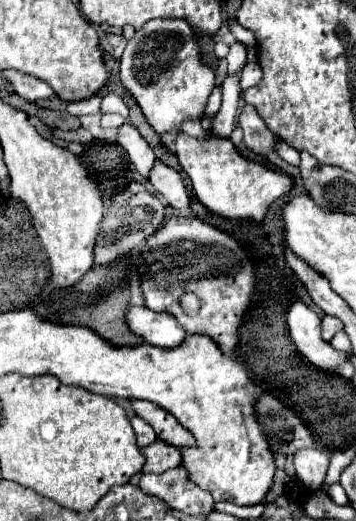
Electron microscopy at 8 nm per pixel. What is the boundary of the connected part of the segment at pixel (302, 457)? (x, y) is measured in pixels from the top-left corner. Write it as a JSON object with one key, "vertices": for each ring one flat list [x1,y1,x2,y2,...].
{"vertices":[[302,449,294,455,294,469,306,489,320,489,330,465,330,453,322,449]]}

